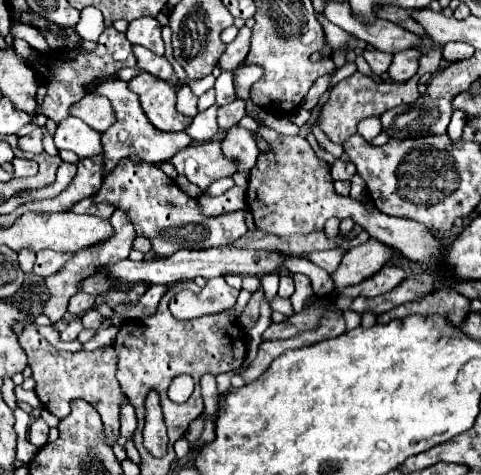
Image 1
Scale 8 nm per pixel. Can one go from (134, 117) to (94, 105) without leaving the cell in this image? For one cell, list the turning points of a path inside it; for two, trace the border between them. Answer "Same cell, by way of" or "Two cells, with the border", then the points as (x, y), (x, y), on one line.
Two cells, with the border (87, 93), (105, 96), (110, 100), (114, 109), (115, 122), (106, 132), (101, 133)

